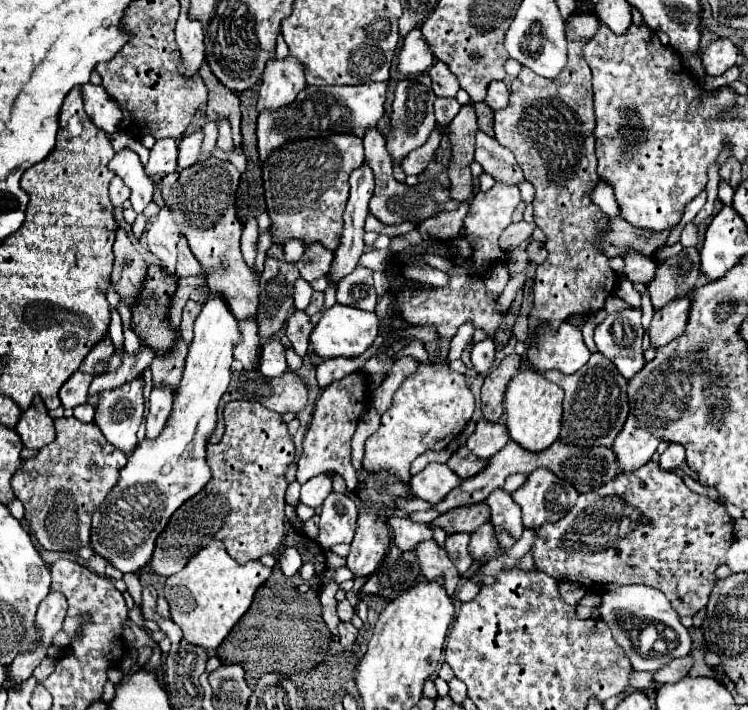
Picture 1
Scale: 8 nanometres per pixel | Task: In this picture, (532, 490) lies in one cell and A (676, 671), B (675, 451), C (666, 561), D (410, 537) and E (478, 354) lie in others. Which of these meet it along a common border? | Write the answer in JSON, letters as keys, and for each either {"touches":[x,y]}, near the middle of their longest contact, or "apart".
{"A":"apart","B":"apart","C":{"touches":[562,517]},"D":"apart","E":"apart"}

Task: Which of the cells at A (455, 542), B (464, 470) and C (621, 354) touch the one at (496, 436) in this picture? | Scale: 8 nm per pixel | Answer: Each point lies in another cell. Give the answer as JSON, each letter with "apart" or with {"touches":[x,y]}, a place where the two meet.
{"A":"apart","B":{"touches":[475,455]},"C":"apart"}

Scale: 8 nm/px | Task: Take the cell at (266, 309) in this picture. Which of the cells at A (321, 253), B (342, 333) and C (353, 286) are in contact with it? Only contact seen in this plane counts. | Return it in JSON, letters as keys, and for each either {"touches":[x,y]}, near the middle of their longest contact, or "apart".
{"A":{"touches":[297,269]},"B":"apart","C":"apart"}

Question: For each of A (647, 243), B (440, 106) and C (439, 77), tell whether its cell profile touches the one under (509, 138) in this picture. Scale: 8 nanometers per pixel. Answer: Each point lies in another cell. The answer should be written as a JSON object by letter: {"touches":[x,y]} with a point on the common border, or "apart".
{"A":{"touches":[604,238]},"B":"apart","C":"apart"}

